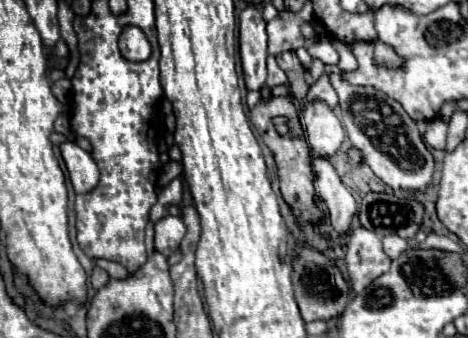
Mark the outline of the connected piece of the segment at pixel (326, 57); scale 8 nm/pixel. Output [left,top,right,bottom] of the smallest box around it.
[307,39,339,65]

